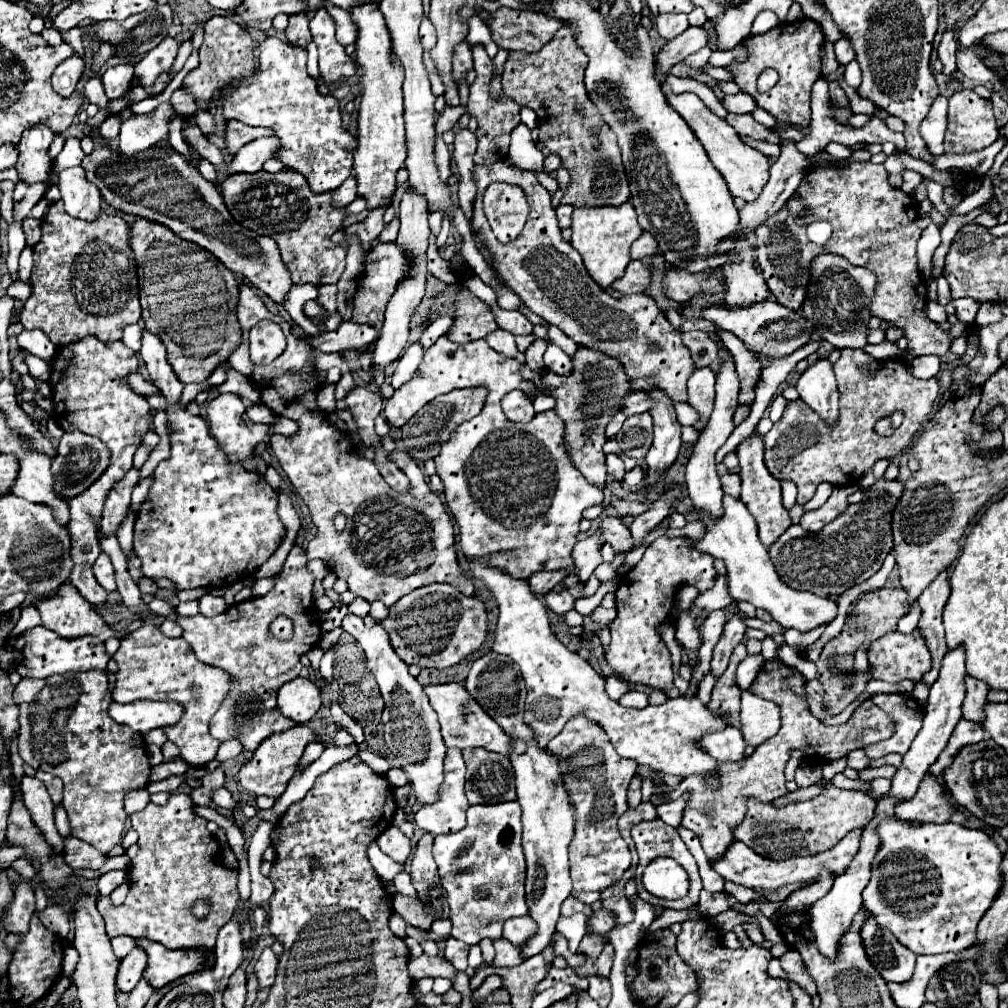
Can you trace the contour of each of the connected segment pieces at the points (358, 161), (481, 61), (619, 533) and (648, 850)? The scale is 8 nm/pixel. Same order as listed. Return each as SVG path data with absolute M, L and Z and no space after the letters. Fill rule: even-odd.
M366 3L352 9L352 21L360 29L360 37L356 41L356 65L362 73L362 103L360 103L360 117L358 117L358 149L354 153L354 177L358 183L358 197L366 199L366 209L388 207L392 203L396 191L396 173L404 167L406 161L406 141L404 141L404 119L402 119L402 67L392 59L392 39L384 17L374 3Z
M476 45L472 49L474 71L476 79L470 85L470 101L468 101L468 113L476 115L478 119L478 151L476 151L476 165L492 165L496 161L504 161L508 157L508 147L510 147L510 133L514 127L520 125L520 105L516 105L514 99L508 99L508 95L502 93L500 99L492 99L490 97L490 81L492 81L492 73L494 73L493 61L488 57L488 53L484 51L482 45Z
M618 517L604 519L602 527L600 527L600 533L606 537L606 541L614 547L616 553L626 553L626 551L634 549L634 539Z
M654 819L654 821L638 823L638 825L632 829L632 839L634 839L636 851L638 851L638 855L640 855L640 863L638 863L638 869L636 869L636 887L638 887L640 899L646 901L646 903L656 903L656 905L672 907L672 909L690 909L690 907L694 907L694 897L692 897L692 895L696 895L696 905L698 905L698 893L702 891L702 881L700 881L700 875L698 875L698 865L696 865L692 853L688 851L688 847L684 845L684 841L680 839L678 831L676 831L674 827L668 827L662 819ZM658 857L672 857L672 859L676 859L676 861L682 865L682 869L688 873L688 881L690 881L690 891L688 891L688 893L690 893L690 895L686 895L686 897L676 899L676 901L670 903L670 901L666 901L666 899L658 899L658 897L650 895L650 893L642 887L642 871L644 871L644 867L646 867L652 859L658 859Z

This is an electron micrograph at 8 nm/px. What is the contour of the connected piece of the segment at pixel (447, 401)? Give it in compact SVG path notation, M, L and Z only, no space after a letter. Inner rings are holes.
M478 387L478 389L454 389L446 395L436 397L430 401L426 407L418 411L416 417L412 417L404 427L402 427L402 443L406 451L416 459L416 461L428 461L432 455L440 451L440 445L448 439L448 435L464 421L476 417L482 411L482 405L486 401L488 391Z

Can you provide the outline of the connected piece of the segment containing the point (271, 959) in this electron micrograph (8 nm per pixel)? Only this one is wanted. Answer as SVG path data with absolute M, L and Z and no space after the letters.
M266 947L260 955L260 959L256 961L256 967L254 967L260 987L264 987L264 989L272 987L274 977L276 977L276 965L278 965L278 957L272 953L270 947Z

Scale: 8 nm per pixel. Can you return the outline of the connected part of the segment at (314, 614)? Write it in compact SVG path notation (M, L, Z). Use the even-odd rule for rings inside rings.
M294 545L282 575L278 575L274 587L264 597L252 597L244 603L228 607L216 617L178 617L176 621L184 629L184 639L192 647L194 655L212 667L220 667L234 677L230 695L210 721L210 733L218 741L242 739L246 751L254 751L266 737L278 731L294 727L292 719L280 715L276 707L276 691L290 679L300 675L300 655L308 653L322 635L320 615L312 599L314 575L306 567L308 557L300 545ZM278 615L288 617L294 623L294 635L286 641L276 639L270 633L270 623Z

